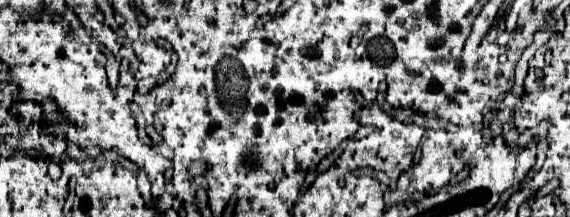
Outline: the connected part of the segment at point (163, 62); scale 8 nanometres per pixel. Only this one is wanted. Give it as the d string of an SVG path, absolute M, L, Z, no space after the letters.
M124 23L121 27L126 32L127 40L132 42L133 50L140 62L138 70L133 72L137 73L138 82L142 78L155 77L163 72L171 62L171 52L155 43L138 42L142 41L141 36L135 35L135 28L130 24Z

